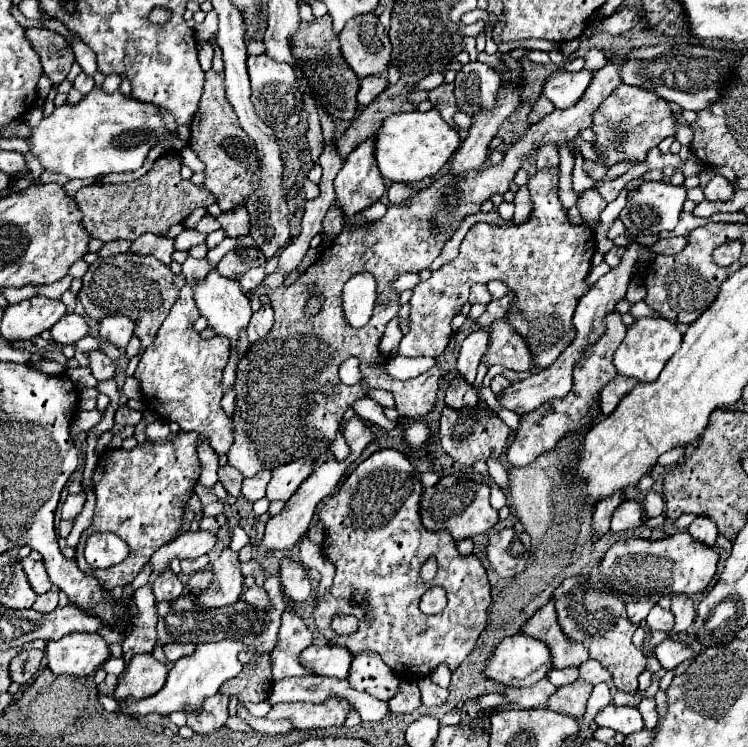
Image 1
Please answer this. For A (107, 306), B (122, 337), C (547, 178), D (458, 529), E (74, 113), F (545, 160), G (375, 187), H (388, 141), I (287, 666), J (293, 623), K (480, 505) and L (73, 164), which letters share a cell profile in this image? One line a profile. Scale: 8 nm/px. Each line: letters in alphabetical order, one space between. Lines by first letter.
A
B
C
D K
E L
F
G
H
I J

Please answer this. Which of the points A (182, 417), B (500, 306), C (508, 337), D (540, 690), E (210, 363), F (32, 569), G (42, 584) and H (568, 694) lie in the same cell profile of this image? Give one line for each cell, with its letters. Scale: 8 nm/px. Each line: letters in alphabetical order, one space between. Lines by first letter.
A E
B
C
D
F G
H

